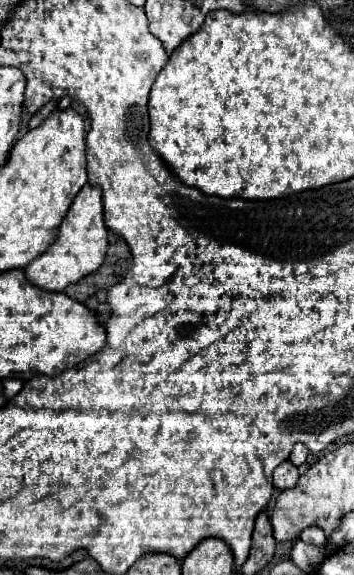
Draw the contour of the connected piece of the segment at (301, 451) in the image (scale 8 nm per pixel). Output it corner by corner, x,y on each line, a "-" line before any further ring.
297,443
295,449
293,449
293,453
291,453
291,457
289,457
289,461
291,461
295,467
299,467
299,465
305,463
307,455
309,455
309,449
307,449
303,443

